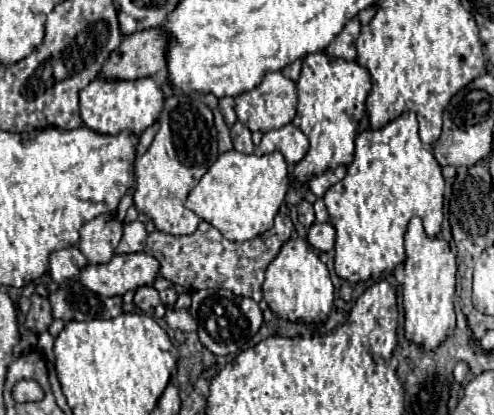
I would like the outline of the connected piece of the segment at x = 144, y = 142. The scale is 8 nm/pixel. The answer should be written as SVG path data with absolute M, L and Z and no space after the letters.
M158 121L152 125L152 127L148 127L142 135L140 135L140 143L138 143L138 155L142 155L148 147L150 147L150 143L152 143L152 139L154 139L154 135L156 135L156 131L158 131Z

